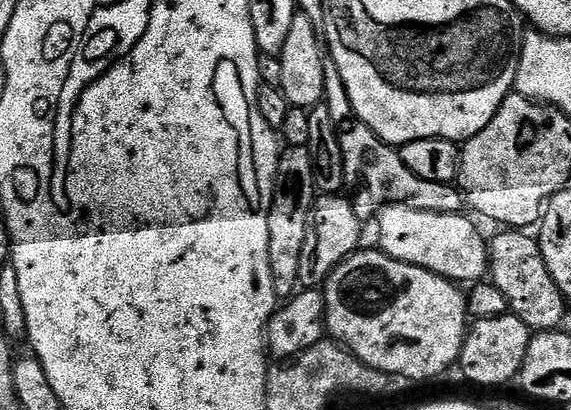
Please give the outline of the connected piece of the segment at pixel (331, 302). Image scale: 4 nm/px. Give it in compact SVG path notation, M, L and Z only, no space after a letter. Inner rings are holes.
M361 248L351 253L329 275L322 286L326 329L343 348L351 351L362 363L383 373L402 375L410 383L440 377L460 360L465 336L470 328L468 298L457 282L410 263L387 257L379 248Z

